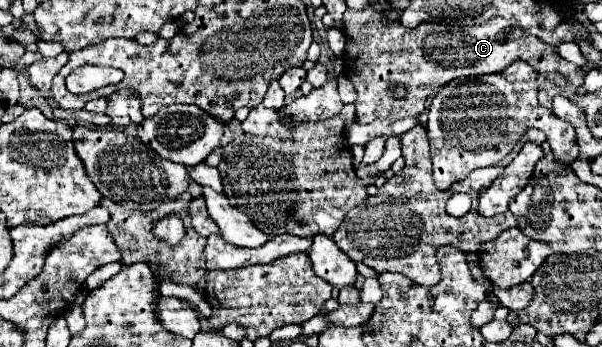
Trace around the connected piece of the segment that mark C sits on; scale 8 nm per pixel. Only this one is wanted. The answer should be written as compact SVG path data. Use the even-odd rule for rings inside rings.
M348 16L342 20L342 32L346 36L344 48L344 72L356 88L356 116L360 124L368 124L376 118L400 120L406 116L416 116L424 112L426 100L434 96L444 84L456 78L480 76L502 72L514 60L524 60L530 66L538 68L538 74L544 76L540 82L540 92L546 94L546 100L540 102L546 108L552 108L550 98L556 92L576 92L576 86L582 84L582 68L564 60L554 46L544 44L540 38L528 34L522 28L510 26L504 18L494 16L486 24L462 28L462 30L438 30L438 24L422 22L416 28L406 28L398 20L394 22L374 22L360 24L352 22ZM550 76L564 76L568 86L556 86ZM390 84L404 84L406 96L394 100Z

